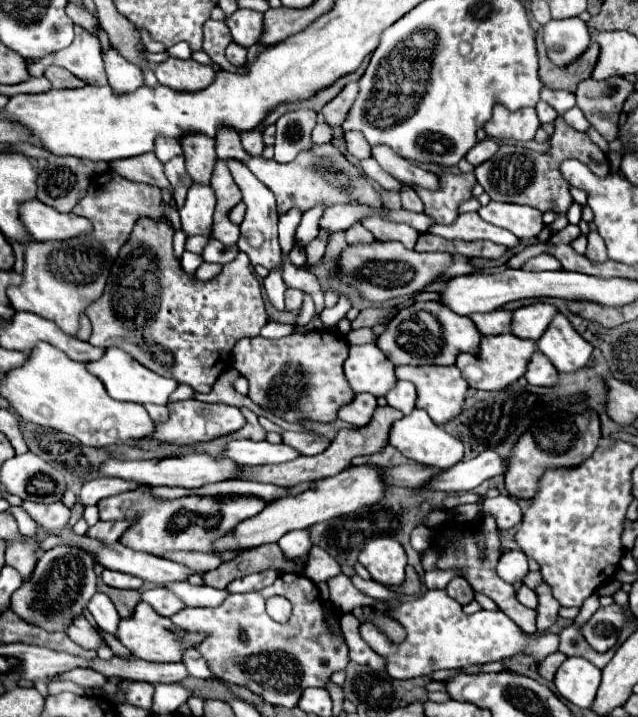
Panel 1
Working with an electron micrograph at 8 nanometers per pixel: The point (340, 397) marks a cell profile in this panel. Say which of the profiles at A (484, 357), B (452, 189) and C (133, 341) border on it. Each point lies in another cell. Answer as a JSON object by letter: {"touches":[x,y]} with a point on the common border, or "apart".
{"A":"apart","B":"apart","C":{"touches":[235,344]}}

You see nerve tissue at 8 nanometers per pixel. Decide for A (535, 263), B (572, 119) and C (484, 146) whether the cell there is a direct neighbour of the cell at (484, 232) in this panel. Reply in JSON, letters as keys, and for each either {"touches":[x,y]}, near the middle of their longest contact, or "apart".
{"A":"apart","B":"apart","C":"apart"}

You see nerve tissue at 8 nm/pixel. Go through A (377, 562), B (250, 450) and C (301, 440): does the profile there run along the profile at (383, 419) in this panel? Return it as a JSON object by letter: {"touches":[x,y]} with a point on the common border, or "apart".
{"A":"apart","B":{"touches":[270,463]},"C":{"touches":[316,454]}}

